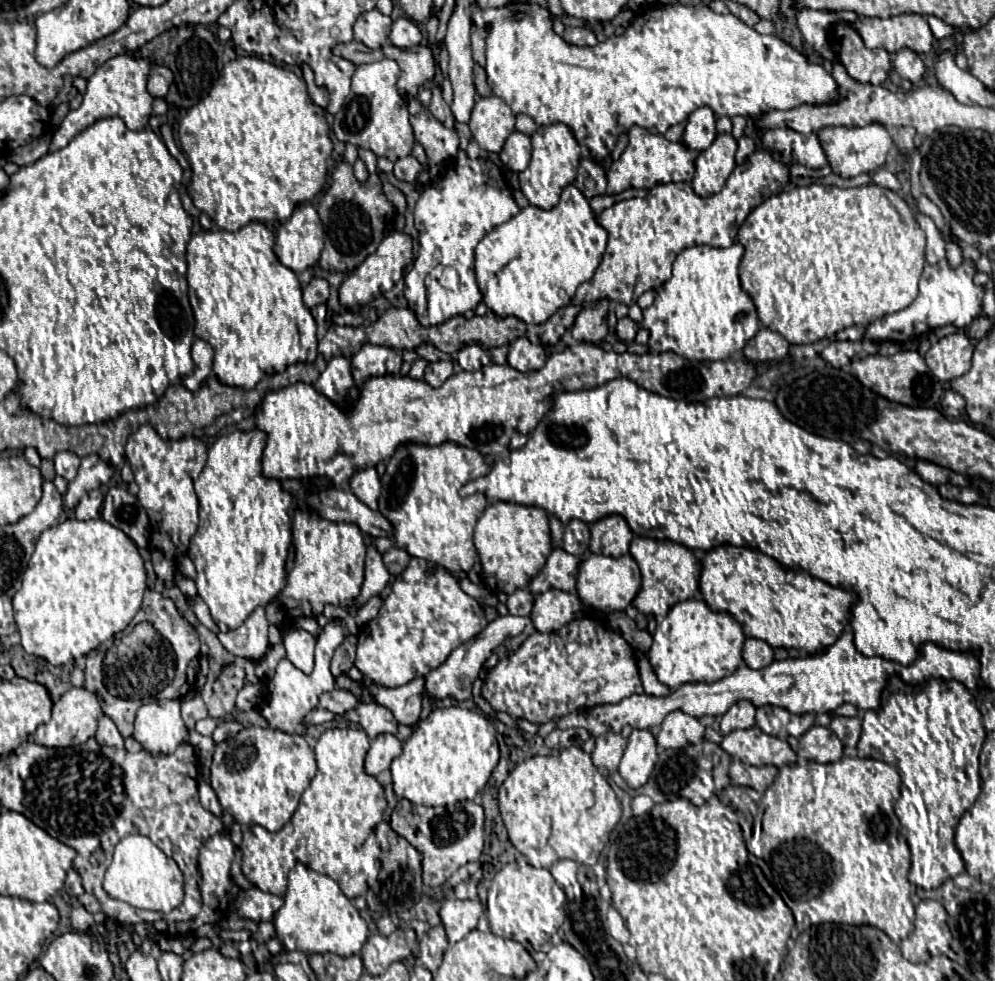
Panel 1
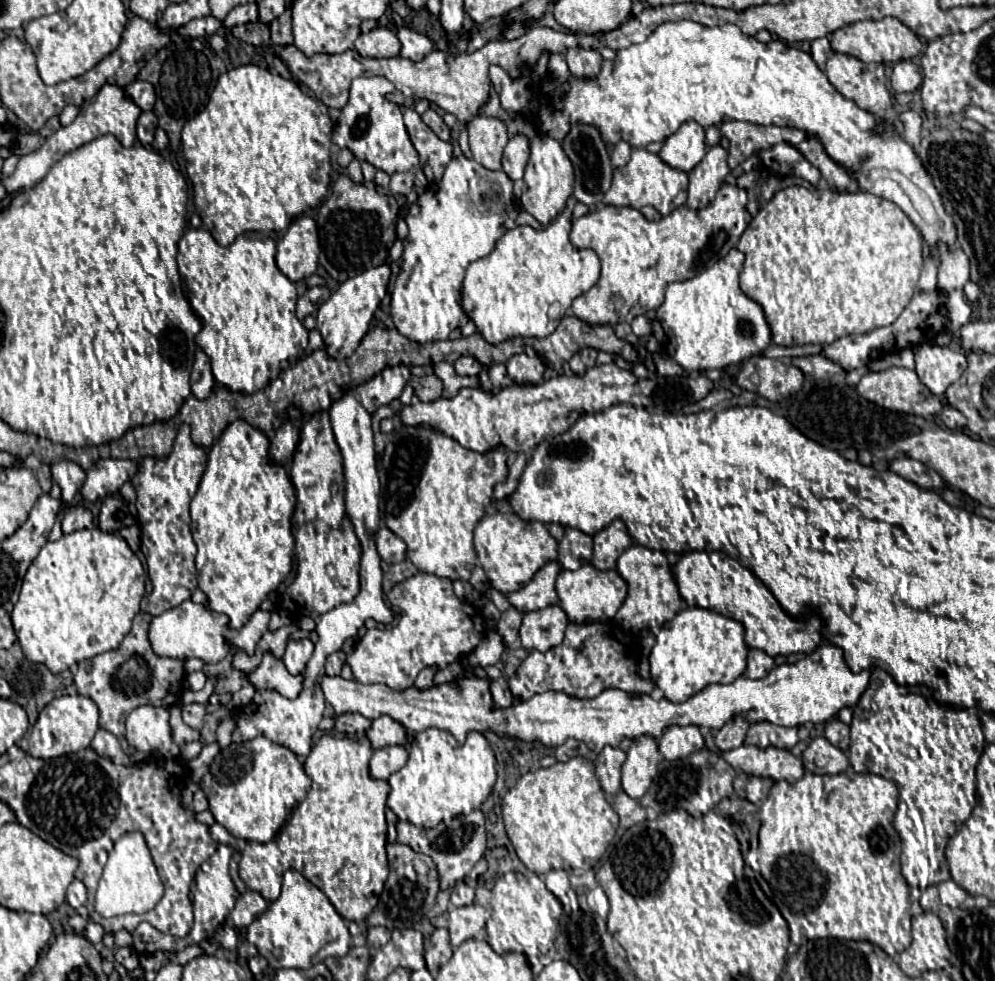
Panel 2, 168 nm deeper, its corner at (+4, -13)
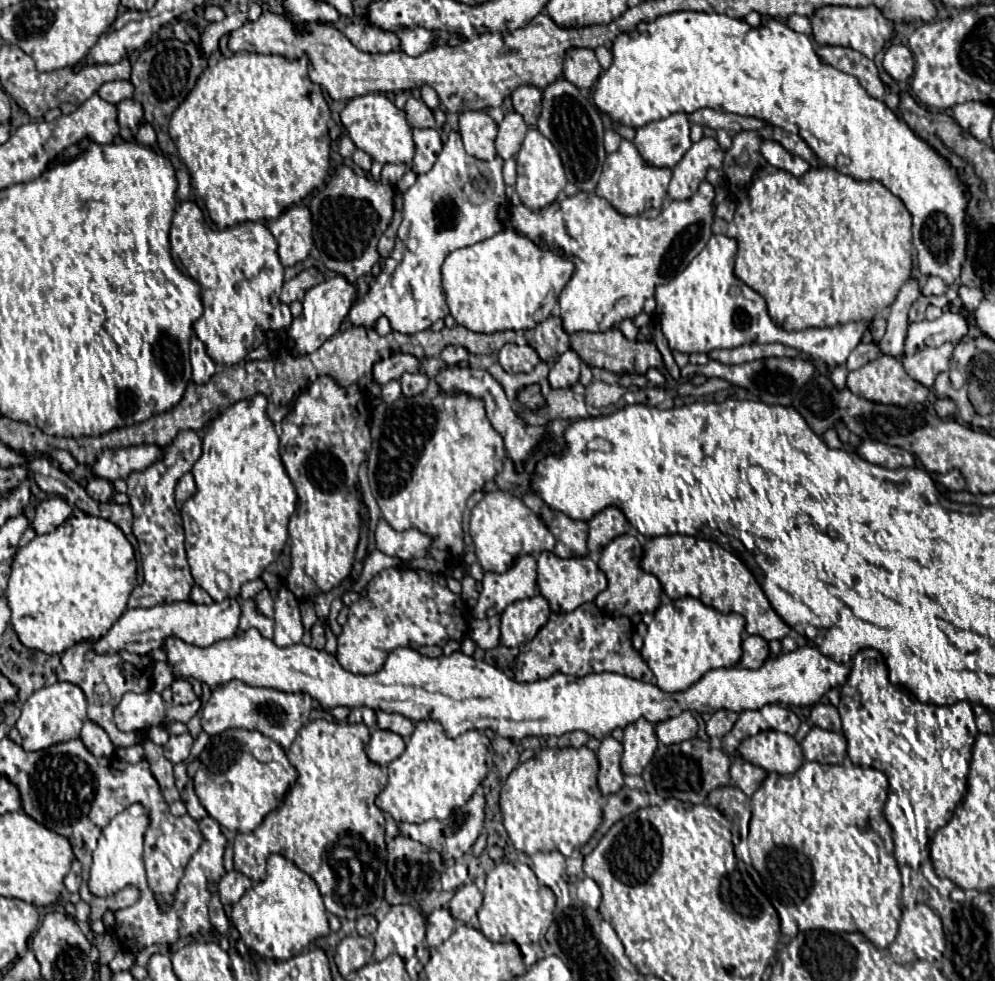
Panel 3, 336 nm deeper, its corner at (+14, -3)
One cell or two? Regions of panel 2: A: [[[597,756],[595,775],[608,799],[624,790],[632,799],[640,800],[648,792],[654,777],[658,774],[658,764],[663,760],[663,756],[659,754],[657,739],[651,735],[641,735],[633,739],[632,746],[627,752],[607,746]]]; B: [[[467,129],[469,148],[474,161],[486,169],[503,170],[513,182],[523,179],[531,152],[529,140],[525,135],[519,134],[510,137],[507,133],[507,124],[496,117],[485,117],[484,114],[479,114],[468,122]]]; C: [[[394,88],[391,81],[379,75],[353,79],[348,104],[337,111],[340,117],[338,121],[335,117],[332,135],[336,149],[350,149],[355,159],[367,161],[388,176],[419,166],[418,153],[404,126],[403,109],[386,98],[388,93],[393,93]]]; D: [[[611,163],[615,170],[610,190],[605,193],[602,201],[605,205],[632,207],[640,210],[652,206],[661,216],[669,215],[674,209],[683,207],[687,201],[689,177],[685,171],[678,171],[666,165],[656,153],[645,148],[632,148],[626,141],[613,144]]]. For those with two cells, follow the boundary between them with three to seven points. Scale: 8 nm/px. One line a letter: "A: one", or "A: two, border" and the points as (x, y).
A: two, border (627, 752), (620, 770), (622, 789)
B: two, border (510, 137), (502, 152), (500, 160), (502, 169)
C: one
D: two, border (632, 148), (629, 159), (620, 167), (615, 168)

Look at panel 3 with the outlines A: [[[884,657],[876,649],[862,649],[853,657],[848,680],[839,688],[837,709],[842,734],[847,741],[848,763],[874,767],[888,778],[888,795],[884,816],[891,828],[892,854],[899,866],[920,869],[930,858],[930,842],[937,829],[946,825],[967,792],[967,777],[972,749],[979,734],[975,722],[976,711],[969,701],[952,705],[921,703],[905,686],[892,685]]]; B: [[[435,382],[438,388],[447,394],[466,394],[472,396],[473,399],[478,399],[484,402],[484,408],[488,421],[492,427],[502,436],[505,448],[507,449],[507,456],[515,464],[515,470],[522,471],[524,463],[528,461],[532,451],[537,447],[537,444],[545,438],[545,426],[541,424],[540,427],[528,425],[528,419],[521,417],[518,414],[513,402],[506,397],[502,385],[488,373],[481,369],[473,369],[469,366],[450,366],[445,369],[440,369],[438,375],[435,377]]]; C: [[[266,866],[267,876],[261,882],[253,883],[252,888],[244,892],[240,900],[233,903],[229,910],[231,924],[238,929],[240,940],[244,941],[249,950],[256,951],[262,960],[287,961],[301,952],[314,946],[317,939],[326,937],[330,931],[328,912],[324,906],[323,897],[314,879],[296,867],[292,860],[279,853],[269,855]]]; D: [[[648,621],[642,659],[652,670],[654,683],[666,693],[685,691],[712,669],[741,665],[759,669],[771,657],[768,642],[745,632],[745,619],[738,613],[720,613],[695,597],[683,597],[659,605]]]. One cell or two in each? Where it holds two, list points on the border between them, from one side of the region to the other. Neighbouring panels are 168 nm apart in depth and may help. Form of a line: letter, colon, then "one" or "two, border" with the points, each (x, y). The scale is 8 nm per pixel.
A: one
B: one
C: one
D: two, border (746, 634), (741, 641), (739, 663)

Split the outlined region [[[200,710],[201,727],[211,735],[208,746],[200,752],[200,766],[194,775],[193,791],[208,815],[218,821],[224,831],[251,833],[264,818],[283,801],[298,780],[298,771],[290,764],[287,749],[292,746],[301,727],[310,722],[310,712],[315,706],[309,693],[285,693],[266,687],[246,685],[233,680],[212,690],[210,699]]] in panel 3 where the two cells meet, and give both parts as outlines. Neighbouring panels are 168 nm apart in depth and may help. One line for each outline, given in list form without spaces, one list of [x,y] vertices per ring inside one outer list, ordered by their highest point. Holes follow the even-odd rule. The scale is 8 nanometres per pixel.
[[[233,680],[213,689],[210,699],[202,706],[201,727],[211,736],[219,735],[228,729],[244,728],[262,733],[287,751],[301,727],[310,722],[310,712],[315,704],[309,693],[285,693]]]
[[[244,728],[228,729],[219,735],[211,736],[208,746],[200,752],[200,766],[194,775],[193,791],[208,815],[218,821],[224,831],[251,833],[261,825],[264,818],[283,801],[288,791],[298,780],[298,771],[290,764],[287,752],[276,741],[259,733]]]

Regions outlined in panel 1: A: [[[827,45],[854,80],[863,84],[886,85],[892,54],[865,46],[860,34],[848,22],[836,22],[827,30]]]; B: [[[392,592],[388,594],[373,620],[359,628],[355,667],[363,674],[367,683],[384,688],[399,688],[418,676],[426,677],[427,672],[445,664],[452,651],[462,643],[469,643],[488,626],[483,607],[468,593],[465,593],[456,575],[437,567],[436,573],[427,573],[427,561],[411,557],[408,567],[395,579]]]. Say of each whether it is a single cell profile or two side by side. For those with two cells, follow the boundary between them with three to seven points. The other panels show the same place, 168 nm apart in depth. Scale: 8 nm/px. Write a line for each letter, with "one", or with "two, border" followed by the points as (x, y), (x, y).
A: one
B: one

